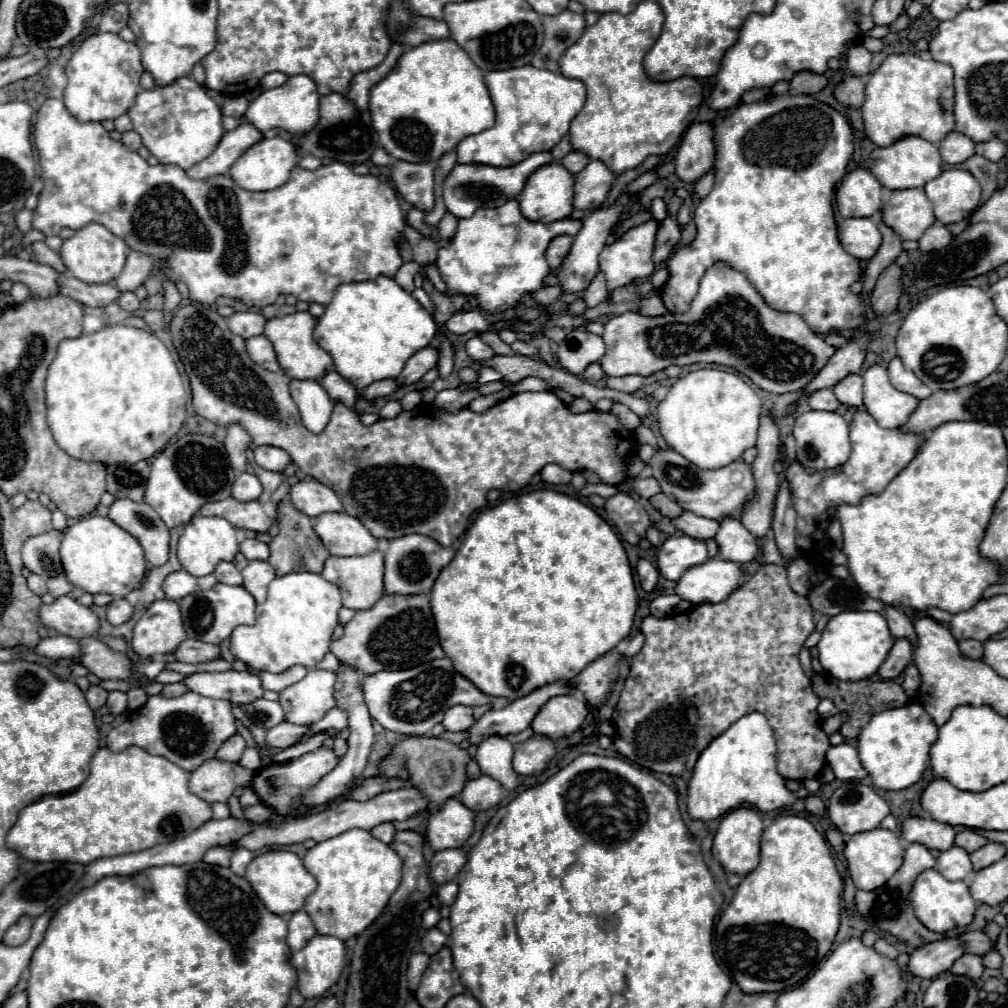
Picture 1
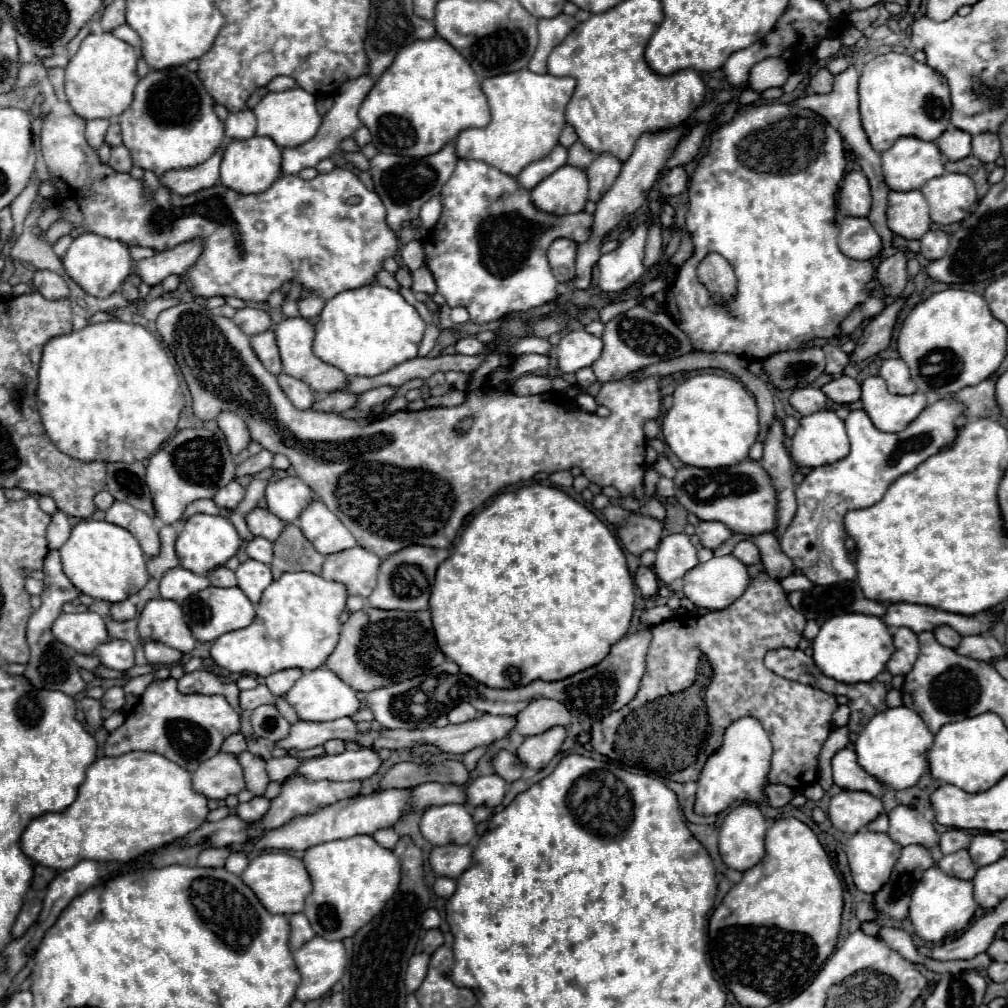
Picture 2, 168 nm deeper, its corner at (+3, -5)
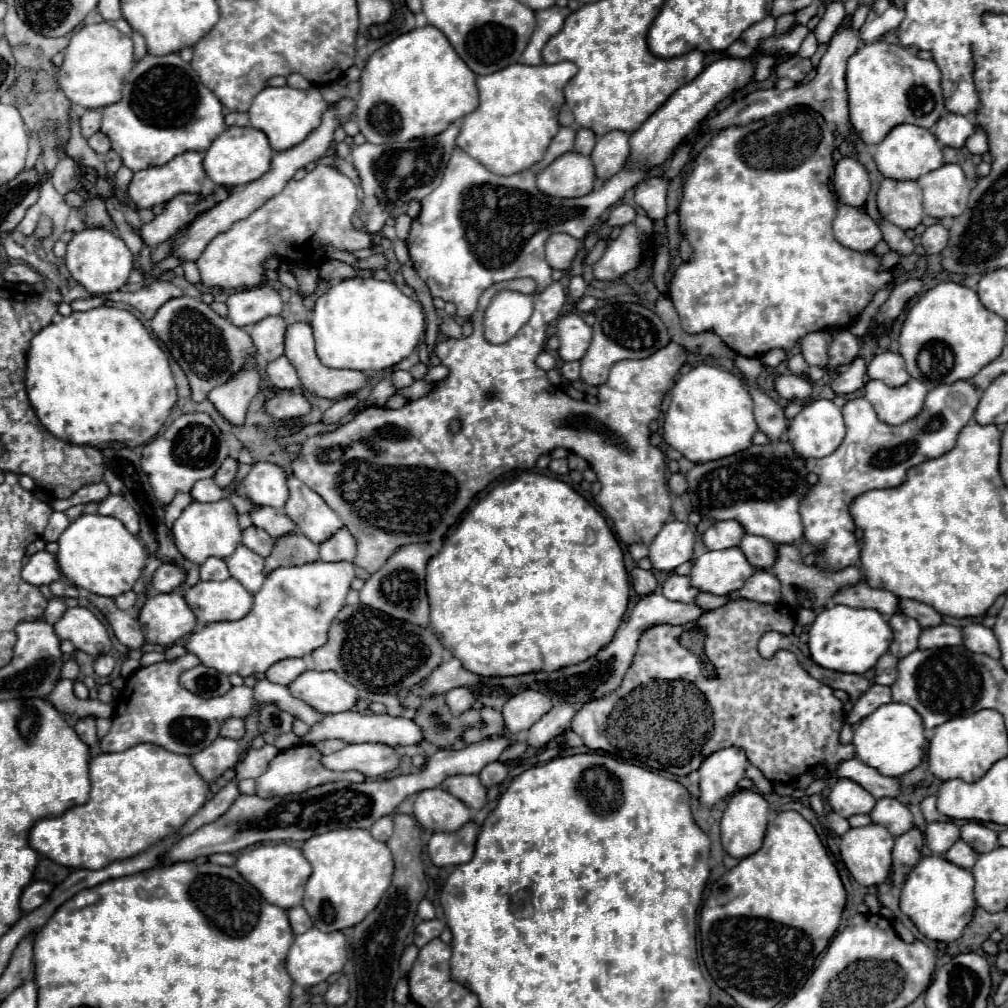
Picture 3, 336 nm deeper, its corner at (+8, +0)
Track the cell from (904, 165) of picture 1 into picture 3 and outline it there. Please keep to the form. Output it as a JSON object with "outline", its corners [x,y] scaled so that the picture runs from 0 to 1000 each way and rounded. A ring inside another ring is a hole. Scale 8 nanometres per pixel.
{"outline":[[[890,124],[870,146],[868,146],[868,162],[870,168],[876,172],[880,178],[912,178],[914,174],[928,170],[930,166],[936,164],[936,152],[934,144],[928,138],[928,134],[922,128],[910,126],[910,124]]]}

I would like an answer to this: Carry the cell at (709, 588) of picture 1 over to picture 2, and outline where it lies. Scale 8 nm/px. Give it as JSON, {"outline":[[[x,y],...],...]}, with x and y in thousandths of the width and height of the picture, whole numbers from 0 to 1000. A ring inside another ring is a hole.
{"outline":[[[720,550],[720,552],[706,552],[702,558],[688,562],[677,573],[677,577],[679,577],[679,591],[687,595],[690,601],[700,605],[716,605],[722,603],[728,595],[732,595],[732,591],[736,591],[736,587],[744,579],[744,571],[740,560],[736,560],[728,550]]]}

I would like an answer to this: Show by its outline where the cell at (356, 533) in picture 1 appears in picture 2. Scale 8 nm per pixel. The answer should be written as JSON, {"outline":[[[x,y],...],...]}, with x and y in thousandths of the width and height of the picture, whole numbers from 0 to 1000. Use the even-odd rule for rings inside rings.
{"outline":[[[315,496],[306,498],[294,520],[300,524],[302,532],[312,540],[312,544],[321,552],[353,542],[349,528],[335,516],[335,512],[331,512],[331,508],[327,508]]]}

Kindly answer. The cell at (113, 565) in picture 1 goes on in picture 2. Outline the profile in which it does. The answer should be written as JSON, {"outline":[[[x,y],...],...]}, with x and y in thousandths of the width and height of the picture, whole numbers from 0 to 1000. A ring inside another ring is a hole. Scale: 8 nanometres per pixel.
{"outline":[[[81,516],[71,524],[71,532],[60,544],[62,563],[69,577],[83,589],[95,595],[121,597],[147,577],[145,554],[137,536],[123,524],[109,518]]]}

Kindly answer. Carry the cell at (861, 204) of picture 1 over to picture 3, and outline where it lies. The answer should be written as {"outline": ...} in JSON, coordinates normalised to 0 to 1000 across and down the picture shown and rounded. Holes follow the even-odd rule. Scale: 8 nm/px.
{"outline":[[[836,156],[828,164],[826,186],[832,201],[844,205],[856,205],[864,189],[862,172],[848,156]]]}

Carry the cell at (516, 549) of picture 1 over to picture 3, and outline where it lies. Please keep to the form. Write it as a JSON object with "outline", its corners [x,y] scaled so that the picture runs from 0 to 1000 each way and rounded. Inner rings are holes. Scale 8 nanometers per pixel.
{"outline":[[[521,467],[511,477],[487,485],[477,497],[473,497],[471,503],[463,507],[453,525],[441,535],[438,549],[432,551],[424,561],[424,592],[428,598],[428,620],[432,630],[436,632],[439,642],[459,658],[463,666],[481,672],[507,672],[529,666],[553,666],[557,662],[576,658],[588,652],[596,642],[604,640],[624,598],[624,572],[618,561],[616,543],[596,509],[563,479],[547,475],[543,471]]]}

